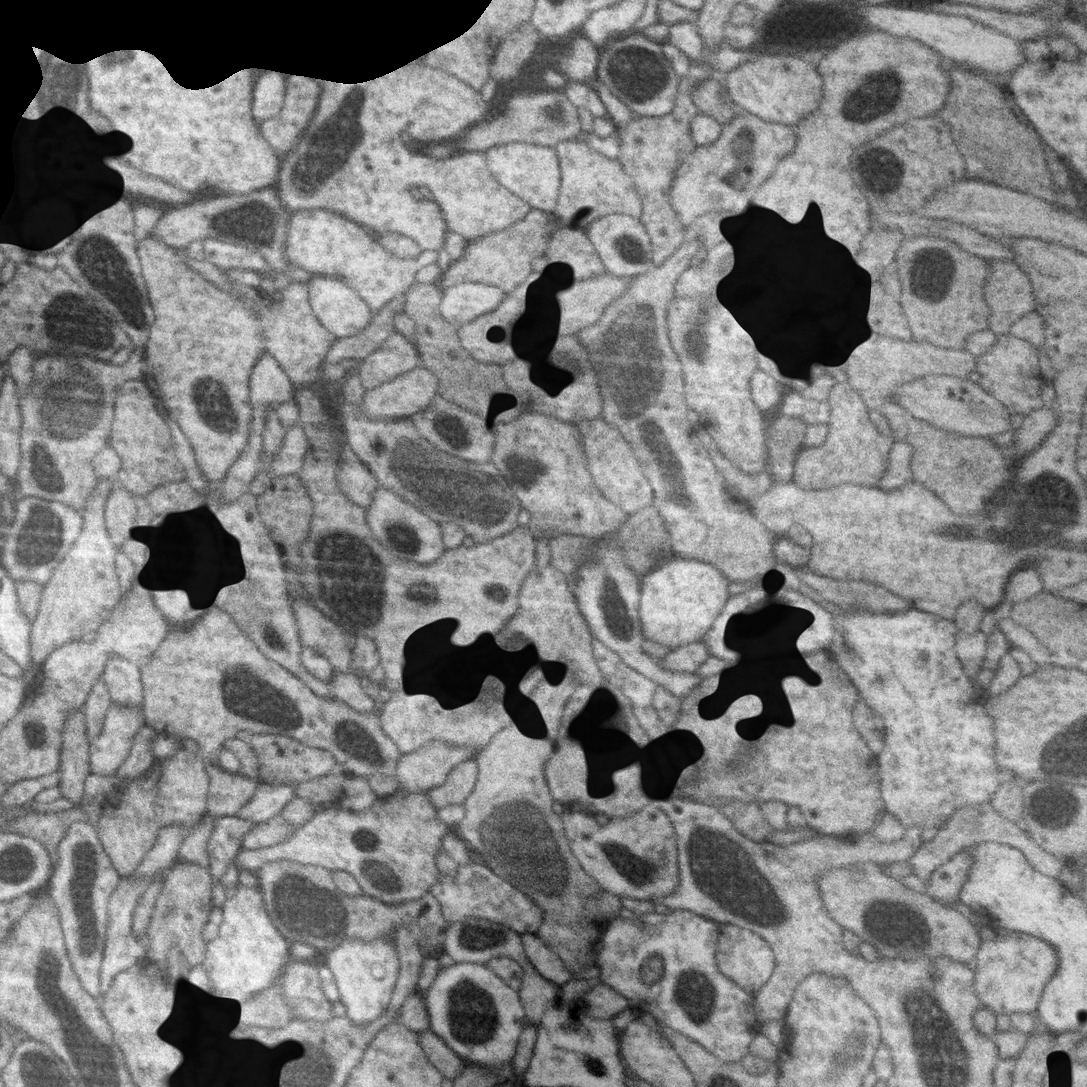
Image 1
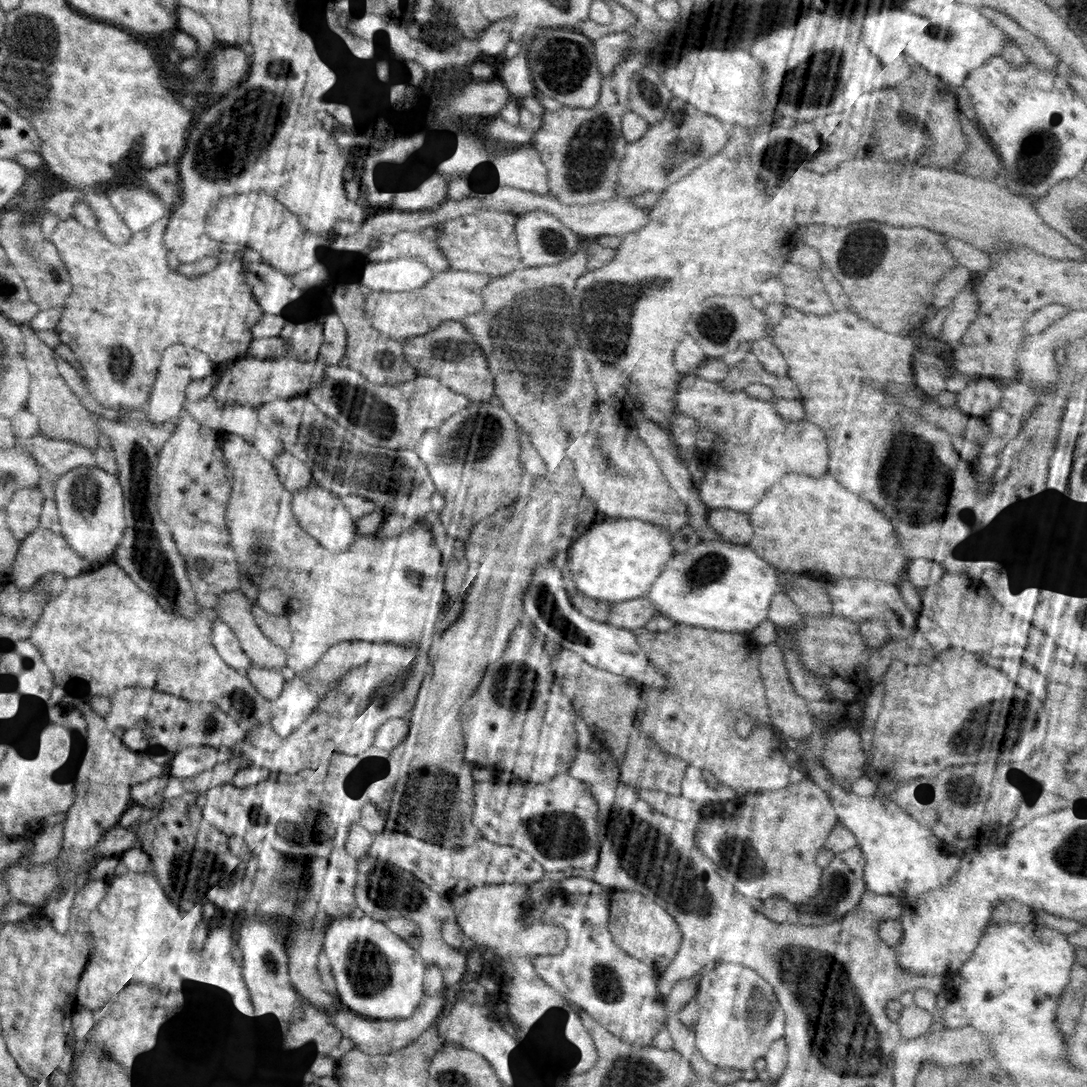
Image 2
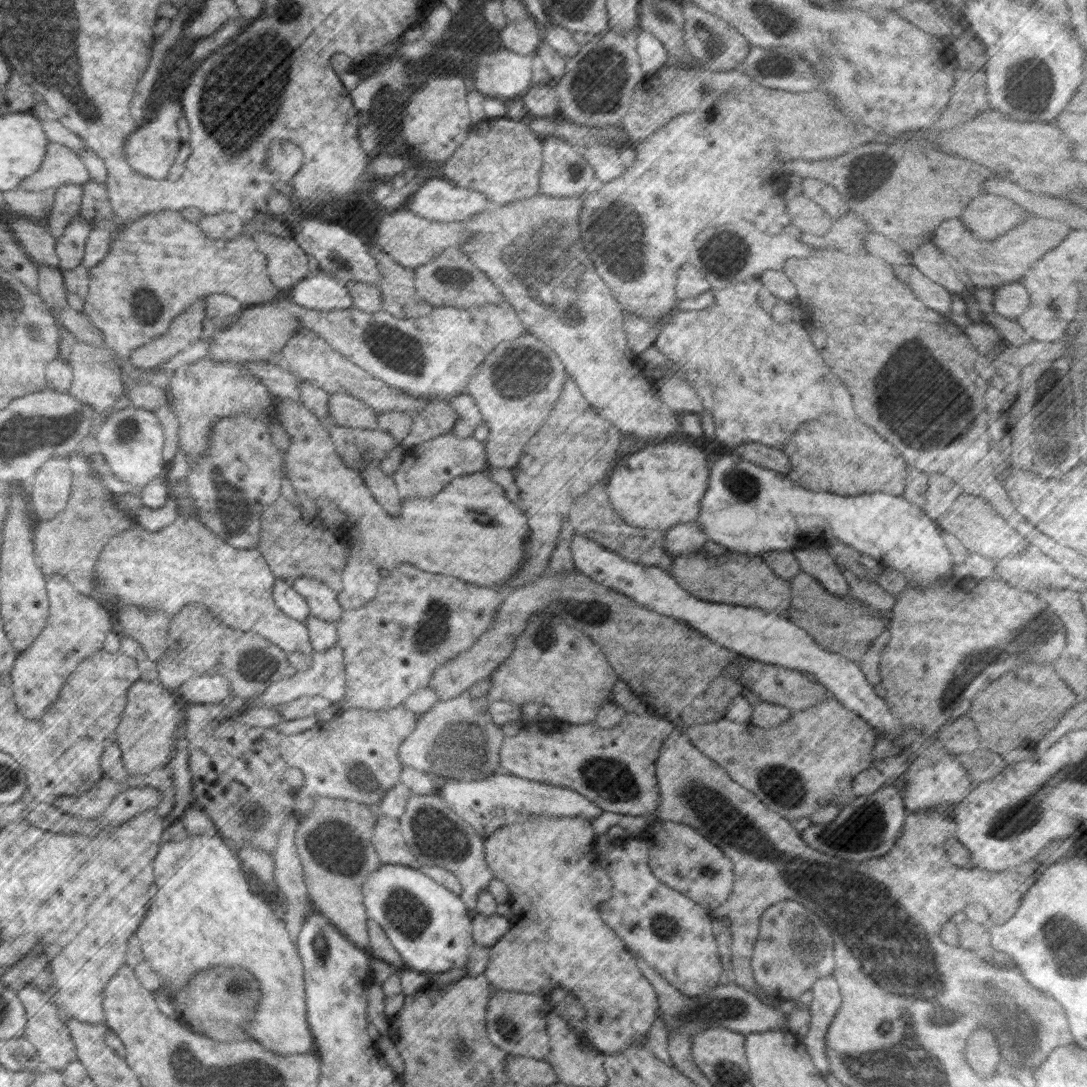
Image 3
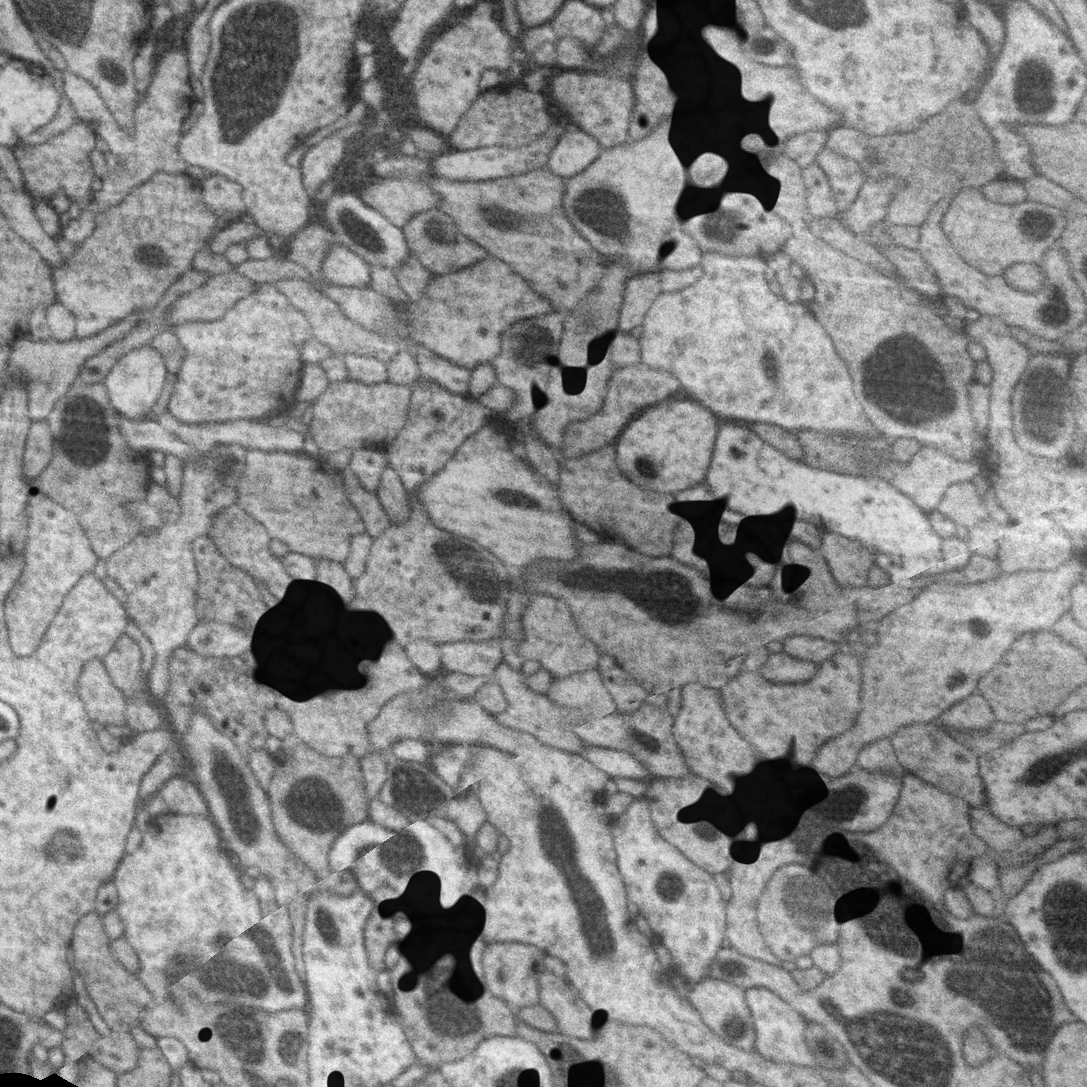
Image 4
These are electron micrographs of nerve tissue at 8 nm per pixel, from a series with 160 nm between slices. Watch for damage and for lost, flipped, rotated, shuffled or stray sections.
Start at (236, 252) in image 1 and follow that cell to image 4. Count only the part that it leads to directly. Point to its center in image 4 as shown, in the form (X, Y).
(159, 118)

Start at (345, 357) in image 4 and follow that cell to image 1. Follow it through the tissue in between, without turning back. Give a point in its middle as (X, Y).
(357, 482)

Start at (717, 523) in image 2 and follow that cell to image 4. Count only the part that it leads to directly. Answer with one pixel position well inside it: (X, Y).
(783, 441)

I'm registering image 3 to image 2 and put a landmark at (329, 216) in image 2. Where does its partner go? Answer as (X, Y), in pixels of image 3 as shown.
(350, 154)

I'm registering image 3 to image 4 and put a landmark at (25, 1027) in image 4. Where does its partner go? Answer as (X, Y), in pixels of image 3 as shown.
(50, 1078)

